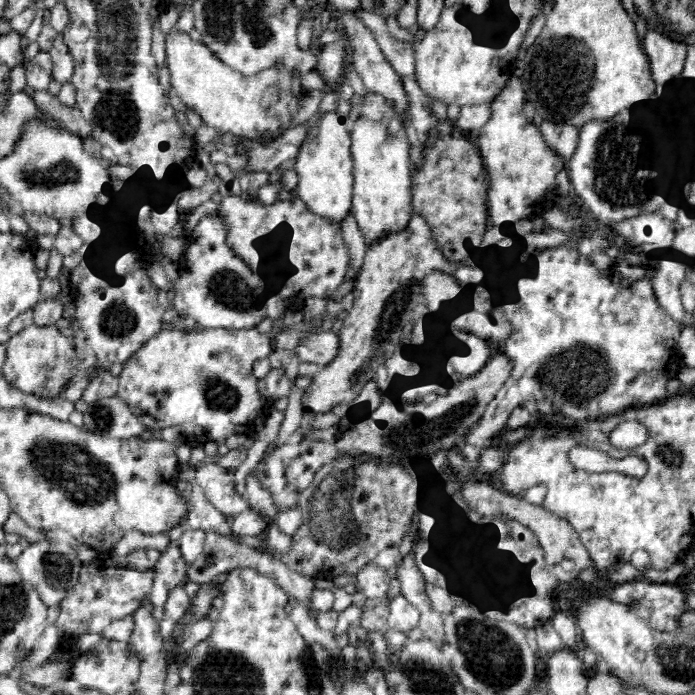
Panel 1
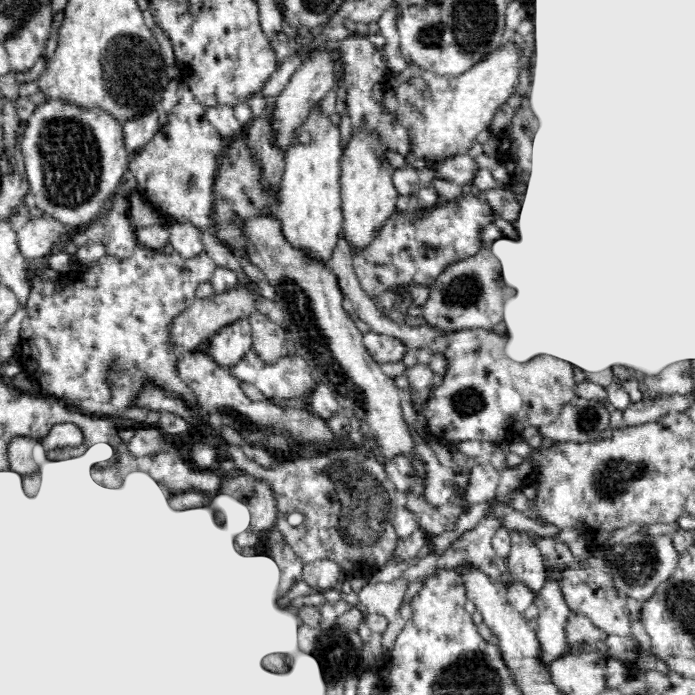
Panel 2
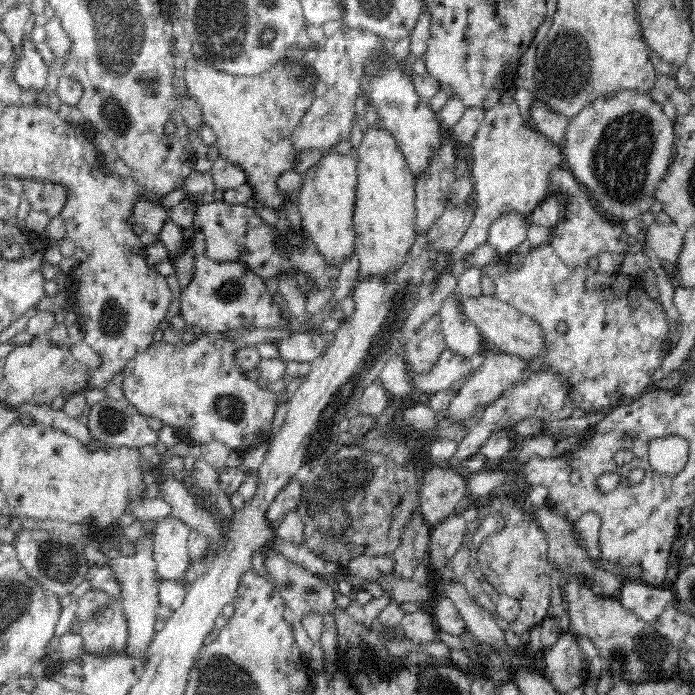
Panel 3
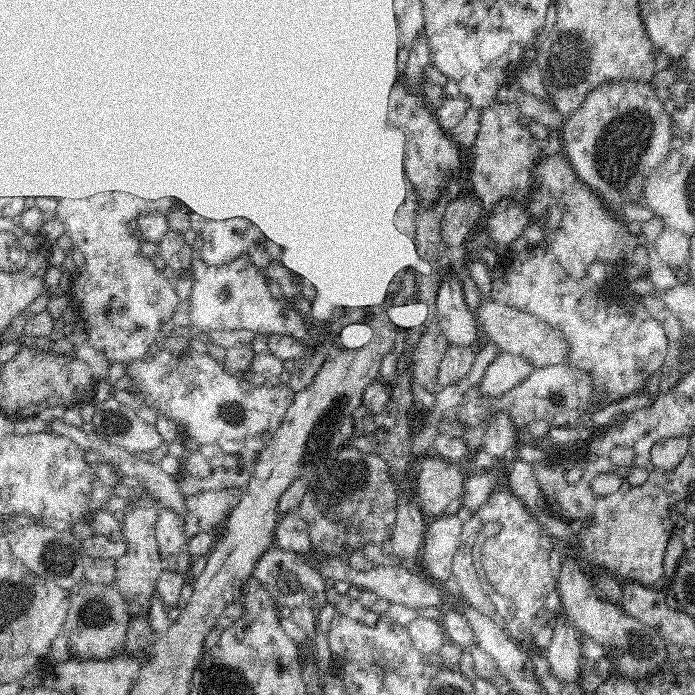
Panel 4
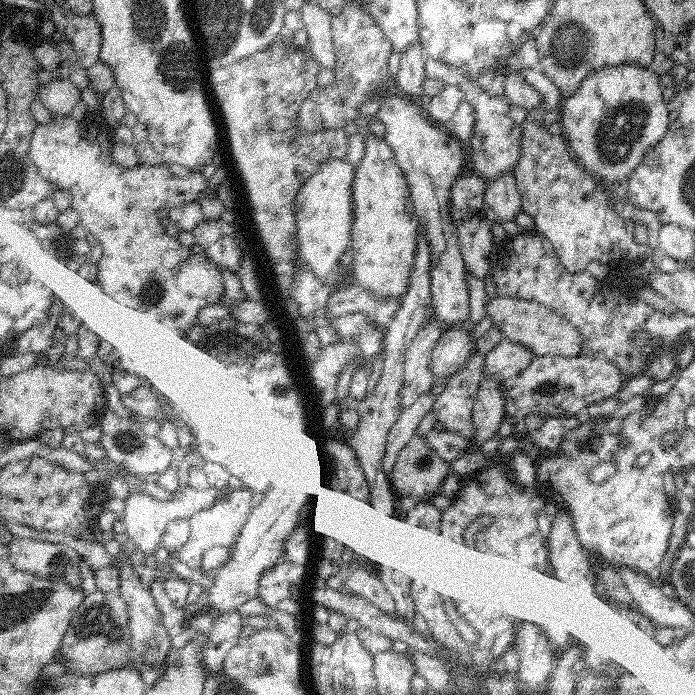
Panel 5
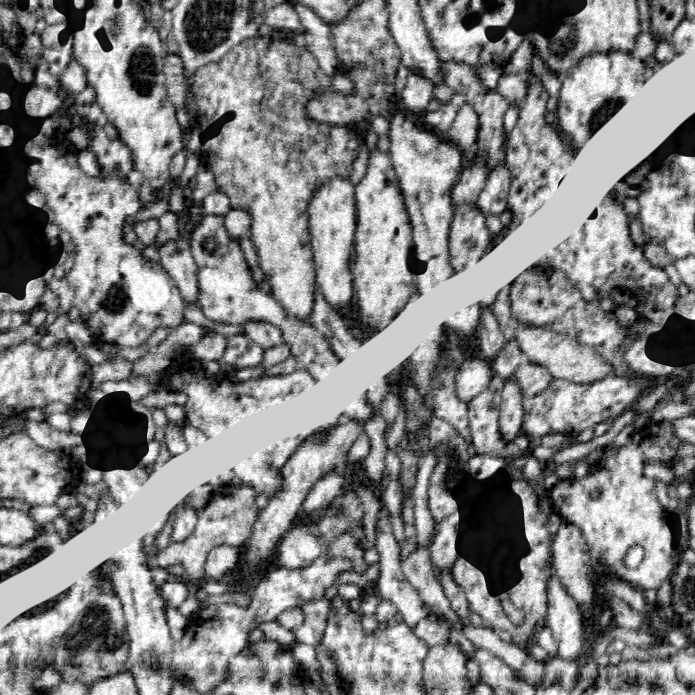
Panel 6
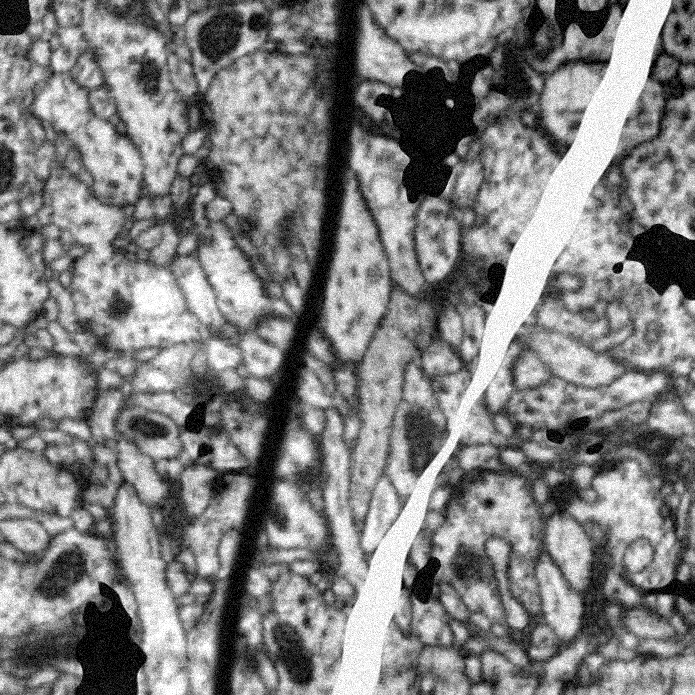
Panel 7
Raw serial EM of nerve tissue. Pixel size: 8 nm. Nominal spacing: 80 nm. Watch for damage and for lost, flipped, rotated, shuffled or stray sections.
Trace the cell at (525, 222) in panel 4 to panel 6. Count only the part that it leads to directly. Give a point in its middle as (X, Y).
(493, 200)

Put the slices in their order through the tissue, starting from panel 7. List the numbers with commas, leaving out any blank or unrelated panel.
7, 6, 5, 4, 3, 2, 1

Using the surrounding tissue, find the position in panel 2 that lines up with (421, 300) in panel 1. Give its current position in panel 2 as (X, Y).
(273, 300)

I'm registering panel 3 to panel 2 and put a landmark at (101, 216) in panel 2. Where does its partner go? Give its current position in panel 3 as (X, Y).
(593, 216)

